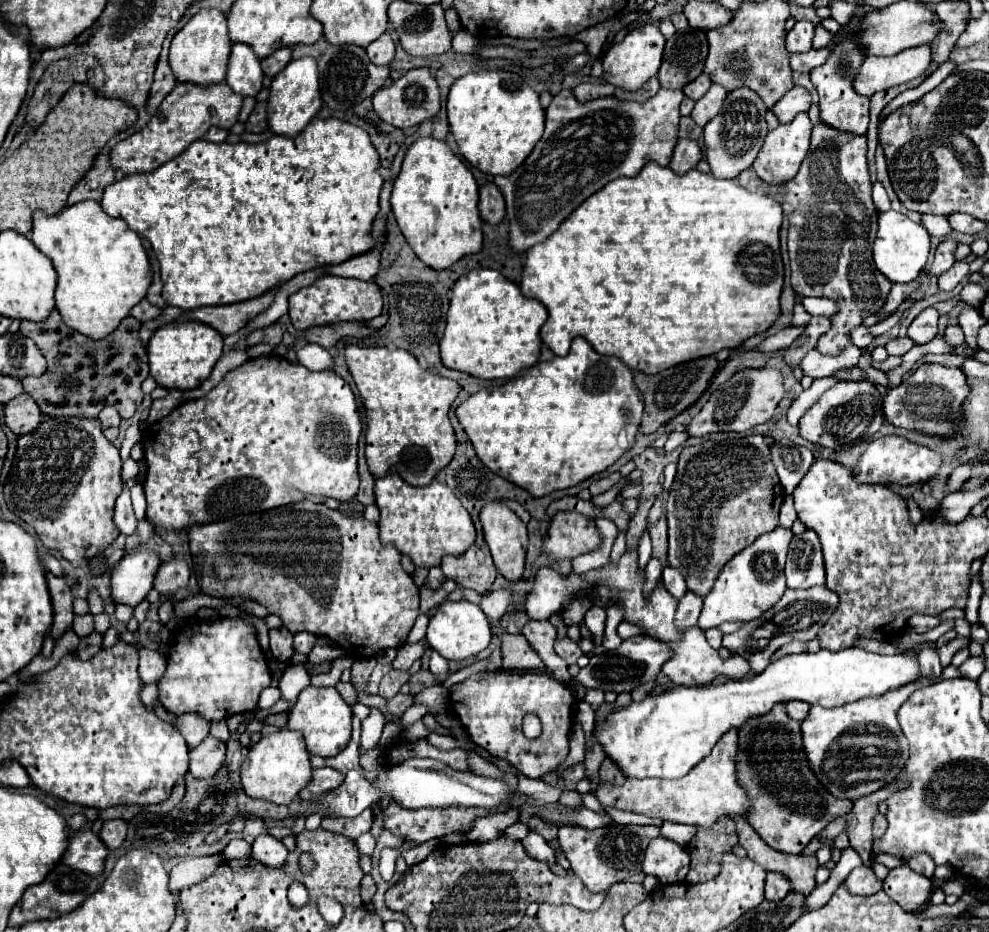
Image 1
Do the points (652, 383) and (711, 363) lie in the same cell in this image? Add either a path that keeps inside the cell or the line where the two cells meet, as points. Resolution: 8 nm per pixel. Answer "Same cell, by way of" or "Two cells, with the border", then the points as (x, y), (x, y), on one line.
Same cell, by way of (681, 375)

